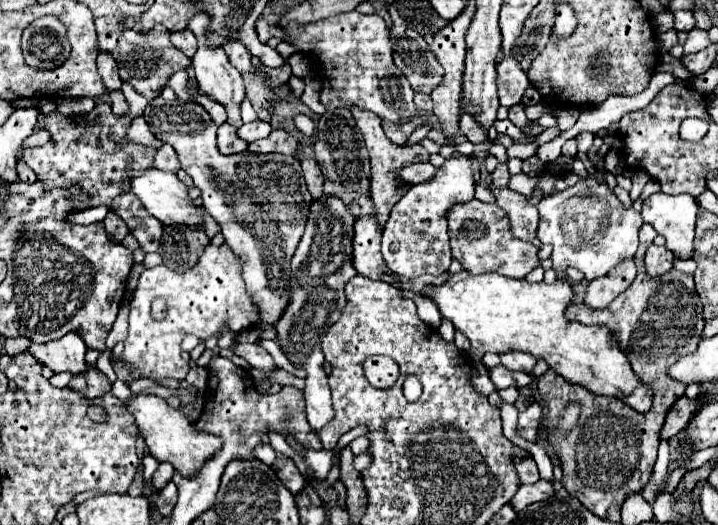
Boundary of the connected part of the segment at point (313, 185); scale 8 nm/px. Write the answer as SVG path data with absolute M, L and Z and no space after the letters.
M302 159L302 169L304 169L304 179L306 179L306 185L308 185L308 191L312 193L312 197L316 201L320 201L322 195L324 195L322 193L322 181L324 181L324 177L322 177L320 167L316 165L314 159Z

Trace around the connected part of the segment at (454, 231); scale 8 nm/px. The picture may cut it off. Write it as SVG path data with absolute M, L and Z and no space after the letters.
M478 199L454 205L448 215L452 255L462 263L462 267L474 275L480 273L500 273L504 277L522 279L528 271L540 265L538 247L528 241L514 239L510 233L510 223L504 219L504 211L498 205L488 205Z

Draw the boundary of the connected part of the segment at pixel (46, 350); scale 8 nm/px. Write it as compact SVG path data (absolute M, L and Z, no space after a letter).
M68 333L58 341L50 341L44 345L32 343L30 345L32 357L42 365L50 367L54 373L72 373L82 375L86 373L86 345L76 333Z

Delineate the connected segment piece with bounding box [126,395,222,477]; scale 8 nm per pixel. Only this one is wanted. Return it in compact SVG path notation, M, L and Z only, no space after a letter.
M134 395L126 403L128 411L134 415L140 435L144 437L150 455L156 457L160 463L170 463L180 475L196 477L202 465L214 457L214 453L222 447L222 439L204 431L196 431L194 421L188 419L180 409L172 409L166 399L156 395Z

